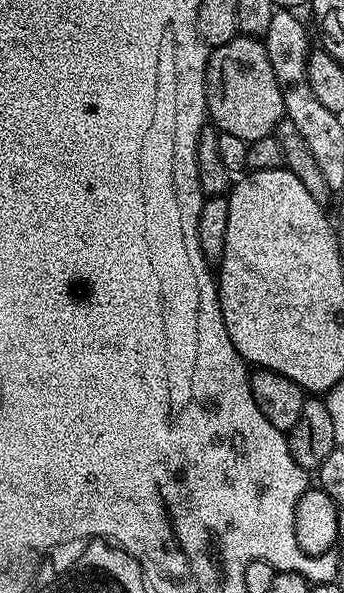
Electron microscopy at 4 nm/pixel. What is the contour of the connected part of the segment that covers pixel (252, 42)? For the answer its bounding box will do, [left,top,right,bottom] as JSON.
[206,36,285,144]

